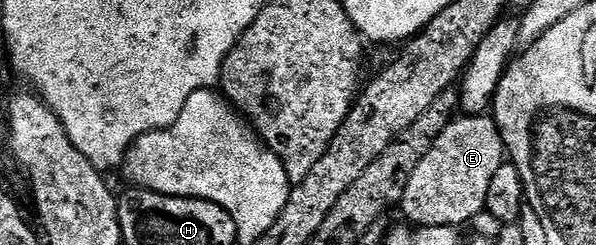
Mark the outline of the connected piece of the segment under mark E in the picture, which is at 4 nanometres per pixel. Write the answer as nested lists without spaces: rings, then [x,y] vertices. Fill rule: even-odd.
[[[458,116],[440,132],[440,140],[420,160],[412,180],[404,190],[400,211],[407,223],[415,227],[453,226],[473,223],[474,217],[483,213],[488,200],[492,178],[504,165],[502,133],[490,116]],[[415,222],[415,223],[414,223]]]

